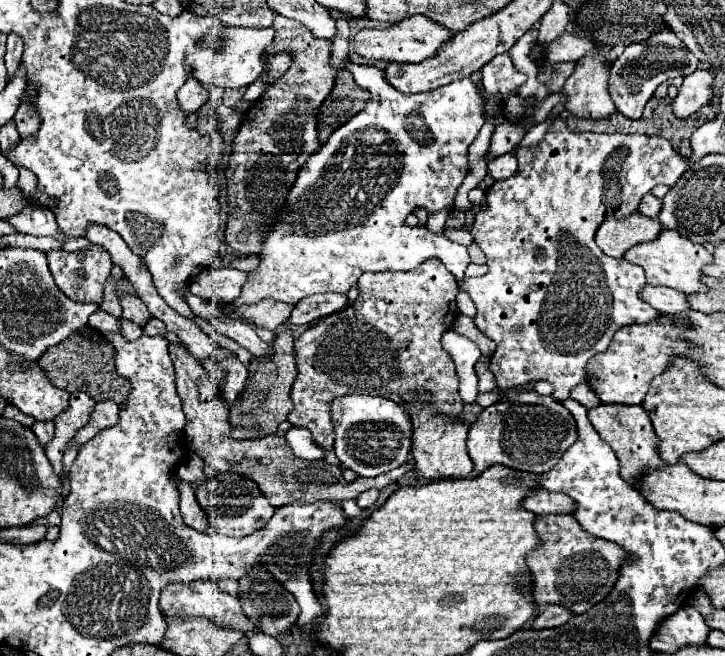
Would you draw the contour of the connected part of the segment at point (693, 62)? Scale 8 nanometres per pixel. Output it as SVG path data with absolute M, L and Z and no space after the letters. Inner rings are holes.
M665 29L653 37L649 37L643 43L633 43L625 47L625 51L619 55L619 59L611 65L609 75L609 95L617 107L619 113L639 119L645 103L653 97L655 89L663 81L671 81L675 77L685 77L697 71L699 61L691 55L691 51L683 45L683 41L671 31Z

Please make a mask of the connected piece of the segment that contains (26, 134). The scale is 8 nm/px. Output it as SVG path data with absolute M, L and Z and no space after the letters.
M19 105L17 113L15 113L15 123L17 123L17 131L23 139L33 139L37 135L39 119L37 119L37 113L33 111L33 107Z

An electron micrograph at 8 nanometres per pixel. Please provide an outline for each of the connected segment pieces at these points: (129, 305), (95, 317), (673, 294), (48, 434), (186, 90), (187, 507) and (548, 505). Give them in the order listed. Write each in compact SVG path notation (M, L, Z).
M137 297L137 299L121 299L121 307L123 307L123 319L129 319L133 323L137 323L139 327L145 327L147 321L151 319L149 309L145 307L145 303Z
M99 309L99 311L95 311L89 317L89 327L97 329L103 335L107 335L107 333L121 333L121 317L109 315L109 313Z
M647 285L643 289L641 299L645 299L655 309L659 309L663 313L669 313L669 315L691 311L691 307L687 303L687 295L683 295L681 291L669 289L669 287L651 287L651 285Z
M35 421L35 425L31 427L31 431L35 433L39 445L45 447L55 437L55 423L53 421Z
M189 75L185 85L177 91L177 99L179 99L179 105L185 111L185 115L189 115L193 111L199 111L201 105L207 101L207 89L203 87L203 83L199 79Z
M175 475L175 485L181 493L181 515L183 515L183 521L185 525L189 525L191 529L197 529L197 531L207 531L209 527L209 521L205 519L205 513L201 511L197 499L195 499L195 493L193 493L193 487L189 483L185 483L183 479L179 479Z
M539 489L523 503L525 509L537 515L573 515L575 503L571 497L561 493L551 493L547 489Z

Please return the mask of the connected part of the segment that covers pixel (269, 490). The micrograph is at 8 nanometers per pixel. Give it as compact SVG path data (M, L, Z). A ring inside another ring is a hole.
M171 343L169 345L171 361L175 365L175 375L177 375L177 393L181 395L183 401L183 411L187 417L185 423L185 439L189 447L197 447L197 443L203 443L201 447L201 457L205 459L207 465L211 465L215 471L237 471L261 487L263 495L273 503L273 507L281 507L285 503L295 503L295 501L305 501L309 499L357 499L363 491L375 487L383 489L391 481L397 481L405 473L413 469L413 463L403 463L401 467L381 473L377 477L355 477L355 481L345 481L341 477L341 467L329 467L327 463L321 461L307 461L299 459L293 455L293 451L287 447L285 439L281 435L269 435L263 439L253 439L253 441L233 441L229 439L229 407L221 401L221 395L217 395L217 387L207 373L203 365L199 365L189 351L179 345Z

